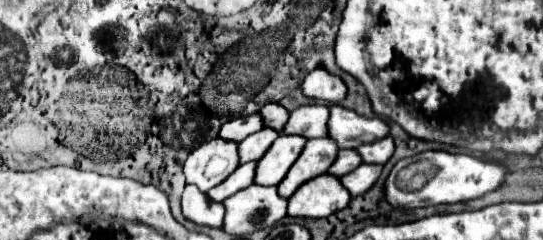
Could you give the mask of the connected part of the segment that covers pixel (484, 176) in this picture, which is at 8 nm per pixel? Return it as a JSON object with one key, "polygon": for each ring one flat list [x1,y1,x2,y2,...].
{"polygon":[[431,150,431,152,423,152,419,156,415,156,415,160,427,160,435,166,435,174,433,178,415,192,401,192,395,186,395,176,397,170,391,170,391,174,385,180,385,198,389,200,389,204,393,208,405,208,405,210,413,210,413,208,425,208,425,206,439,206,439,204,455,204,455,202,467,202,473,198,479,198,491,190,495,190,503,178,507,176,505,166,495,164,495,162,481,162,475,156,469,154,449,154,443,150]]}

